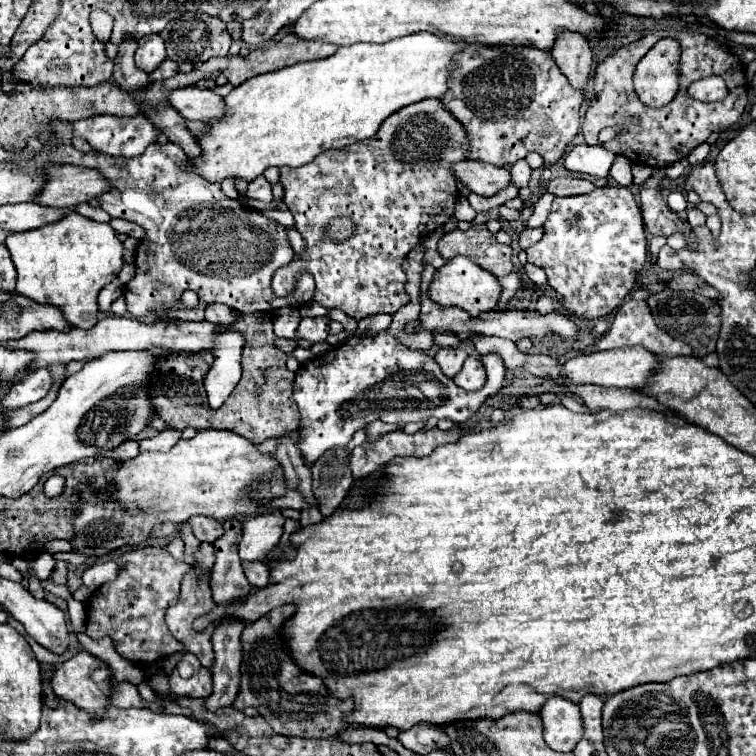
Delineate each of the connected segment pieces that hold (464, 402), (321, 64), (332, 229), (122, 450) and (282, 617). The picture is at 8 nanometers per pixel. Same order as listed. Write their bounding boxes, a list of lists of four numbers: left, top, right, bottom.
[[294,331,506,465],[186,33,464,183],[327,217,355,241],[95,440,139,461],[234,605,352,739]]

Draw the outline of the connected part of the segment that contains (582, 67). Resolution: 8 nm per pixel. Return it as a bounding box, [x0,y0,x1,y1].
[550,33,592,93]

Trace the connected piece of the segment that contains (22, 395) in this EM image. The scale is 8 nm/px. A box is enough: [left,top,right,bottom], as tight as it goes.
[2,369,52,409]

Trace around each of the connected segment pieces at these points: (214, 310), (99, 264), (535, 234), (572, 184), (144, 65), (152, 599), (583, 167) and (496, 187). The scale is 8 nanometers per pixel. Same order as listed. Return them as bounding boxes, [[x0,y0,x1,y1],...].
[[206,305,238,325],[6,211,124,329],[520,227,542,249],[546,177,596,197],[136,35,166,73],[86,547,190,665],[564,145,614,177],[450,159,510,197]]

